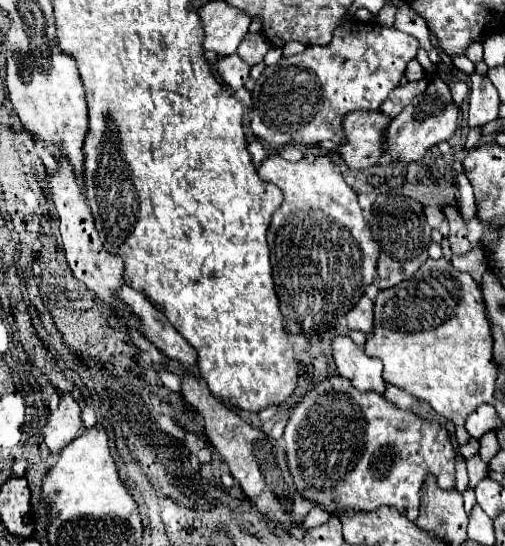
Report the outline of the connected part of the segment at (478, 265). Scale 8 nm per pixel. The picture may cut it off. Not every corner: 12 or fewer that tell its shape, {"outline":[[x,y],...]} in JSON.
{"outline":[[481,247],[453,255],[453,267],[467,271],[477,283],[487,271]]}

